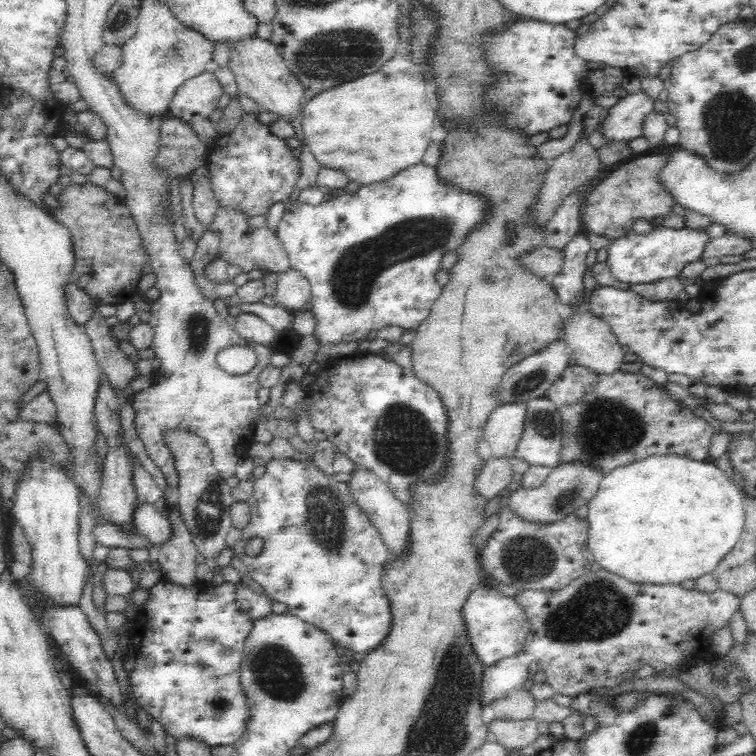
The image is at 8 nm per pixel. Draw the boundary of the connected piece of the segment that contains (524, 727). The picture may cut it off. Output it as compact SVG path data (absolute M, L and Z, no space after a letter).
M494 720L488 727L490 738L504 745L507 750L530 746L538 738L538 722L528 720Z

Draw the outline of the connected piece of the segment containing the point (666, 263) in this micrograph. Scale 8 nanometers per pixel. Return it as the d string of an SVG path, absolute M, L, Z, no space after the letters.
M653 224L648 232L627 230L609 239L606 244L606 264L617 280L631 283L656 282L664 278L677 278L691 262L704 259L706 246L713 238L707 228L672 228L664 224Z

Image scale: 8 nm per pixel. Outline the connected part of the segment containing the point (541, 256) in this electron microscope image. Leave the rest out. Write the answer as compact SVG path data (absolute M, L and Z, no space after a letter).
M540 243L518 253L513 258L513 262L522 270L527 270L530 274L547 280L558 274L559 266L562 264L562 257L562 252Z

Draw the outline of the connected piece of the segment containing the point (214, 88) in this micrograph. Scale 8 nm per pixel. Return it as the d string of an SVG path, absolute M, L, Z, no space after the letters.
M208 70L184 82L170 102L169 114L194 120L208 118L223 94L219 80Z

